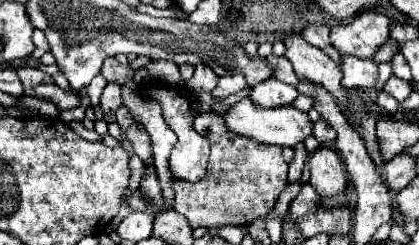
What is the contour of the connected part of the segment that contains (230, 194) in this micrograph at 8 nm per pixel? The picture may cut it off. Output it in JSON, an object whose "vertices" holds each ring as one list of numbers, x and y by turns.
{"vertices":[[201,113,193,121,195,131,211,143,206,174,199,183,187,183,171,177,173,183,173,209,187,217,189,225,217,229,223,225,249,225,257,217,273,209,277,195,287,183,287,163,281,147,257,143,243,135,229,131,223,119,215,113]]}

